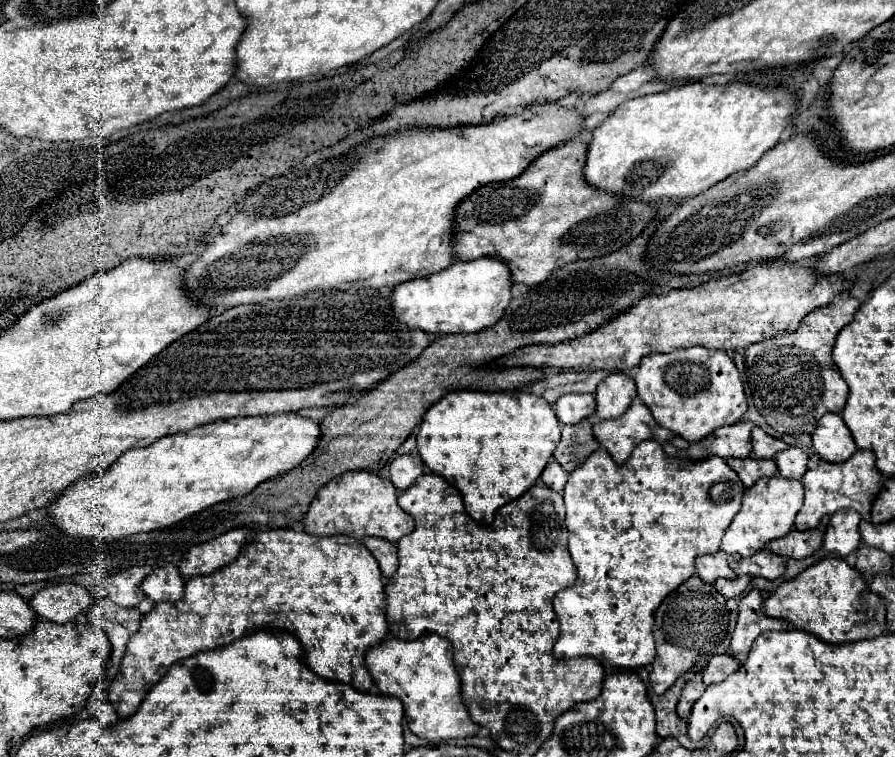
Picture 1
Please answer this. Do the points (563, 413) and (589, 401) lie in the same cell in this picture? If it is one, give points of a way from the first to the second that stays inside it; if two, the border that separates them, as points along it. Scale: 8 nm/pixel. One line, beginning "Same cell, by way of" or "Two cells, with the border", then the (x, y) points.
Same cell, by way of (565, 401)

